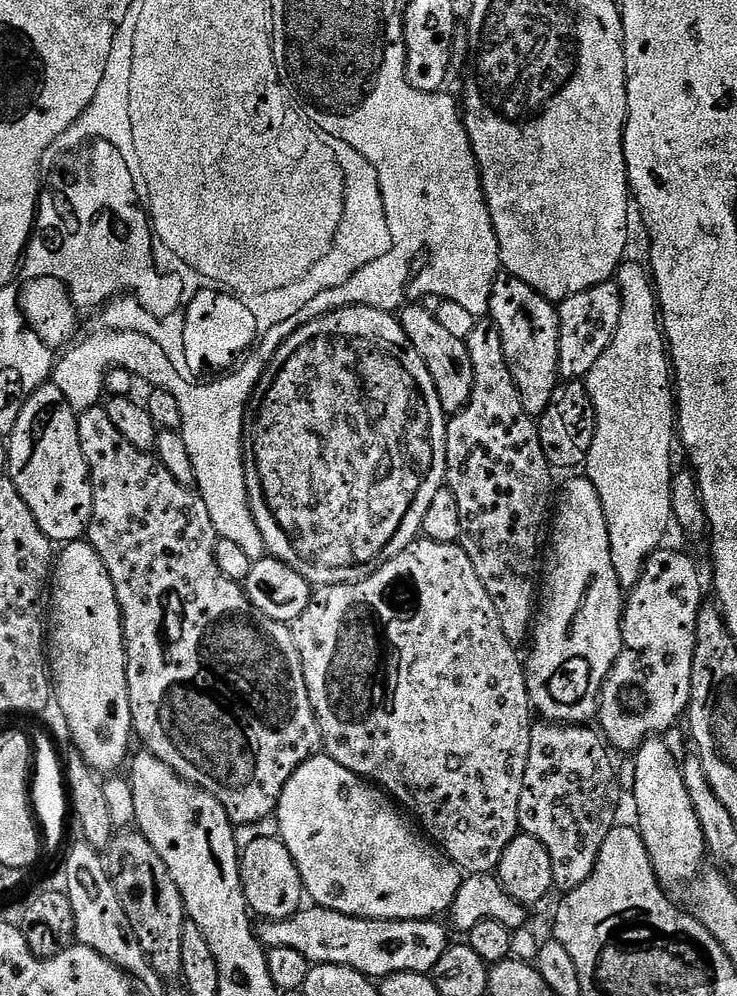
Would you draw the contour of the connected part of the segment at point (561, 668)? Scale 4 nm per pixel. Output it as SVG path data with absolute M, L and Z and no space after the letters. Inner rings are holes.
M580 474L573 480L564 484L564 489L555 497L554 515L550 520L550 534L552 530L552 549L548 552L548 569L544 572L544 601L540 604L534 616L534 631L530 636L532 644L532 657L526 660L526 675L528 677L528 697L532 699L532 706L537 717L554 724L571 724L573 726L584 726L597 719L600 710L600 698L607 676L622 650L622 634L624 630L624 606L626 603L625 589L620 587L618 574L614 574L614 558L610 554L610 530L606 526L606 514L602 510L602 502L598 498L598 490L588 480L587 475Z

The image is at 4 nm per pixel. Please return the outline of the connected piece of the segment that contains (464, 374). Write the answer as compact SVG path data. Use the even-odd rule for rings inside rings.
M408 306L399 313L398 319L406 338L418 350L422 362L426 362L426 370L430 370L430 378L434 378L434 390L438 390L438 402L442 402L445 414L463 411L474 394L474 362L470 362L470 350L462 338L454 338L431 311L420 308L424 306Z

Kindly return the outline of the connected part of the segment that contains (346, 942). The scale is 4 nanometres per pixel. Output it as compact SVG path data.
M308 906L285 920L261 923L258 935L265 949L298 950L298 954L302 954L313 965L346 966L369 978L383 978L399 972L431 973L438 958L442 958L450 946L449 929L444 929L440 922L436 918L363 920L360 916L347 916L319 906Z

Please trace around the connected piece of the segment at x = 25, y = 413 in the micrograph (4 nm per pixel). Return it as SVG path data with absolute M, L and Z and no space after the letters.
M46 382L27 400L18 423L8 437L6 446L8 463L6 470L14 482L19 496L29 506L38 522L39 529L52 543L63 546L83 539L93 518L93 490L89 478L89 466L82 454L81 438L78 437L79 415L70 407L68 399L54 382Z

